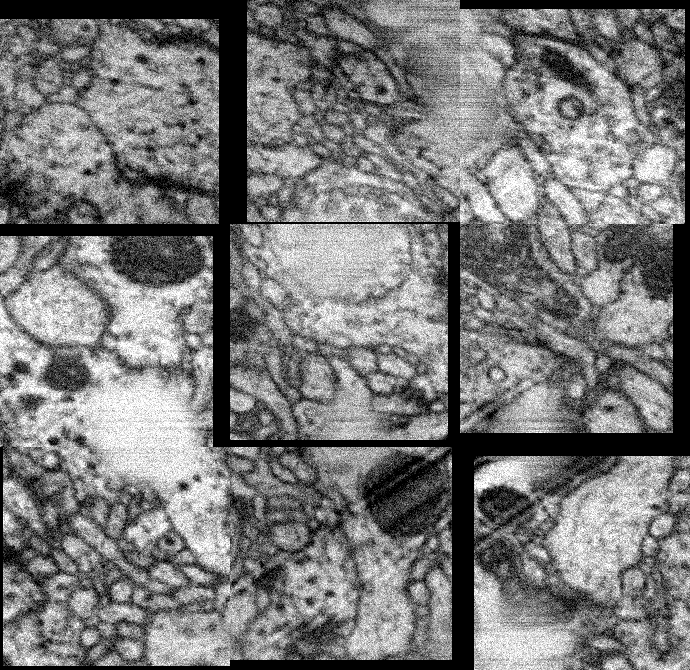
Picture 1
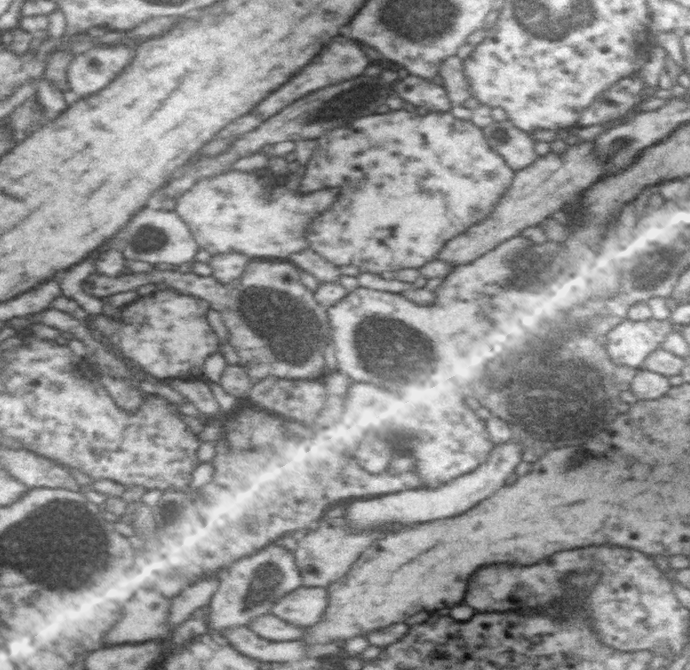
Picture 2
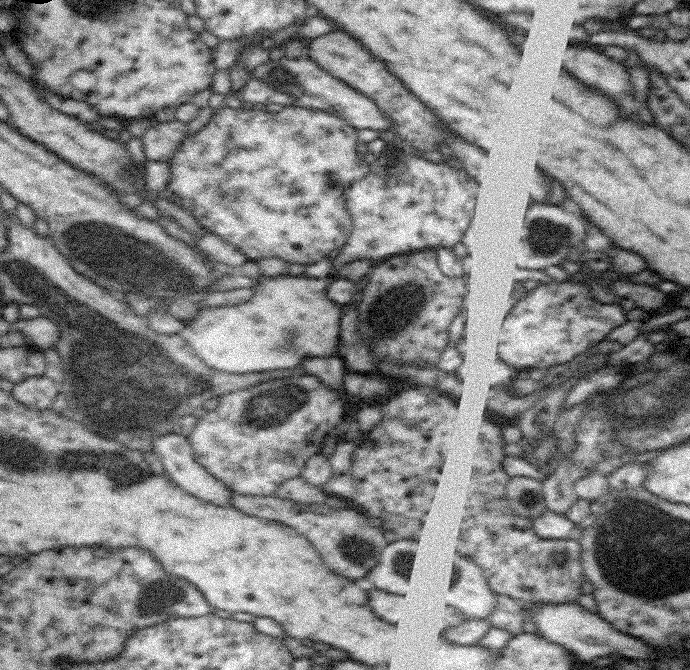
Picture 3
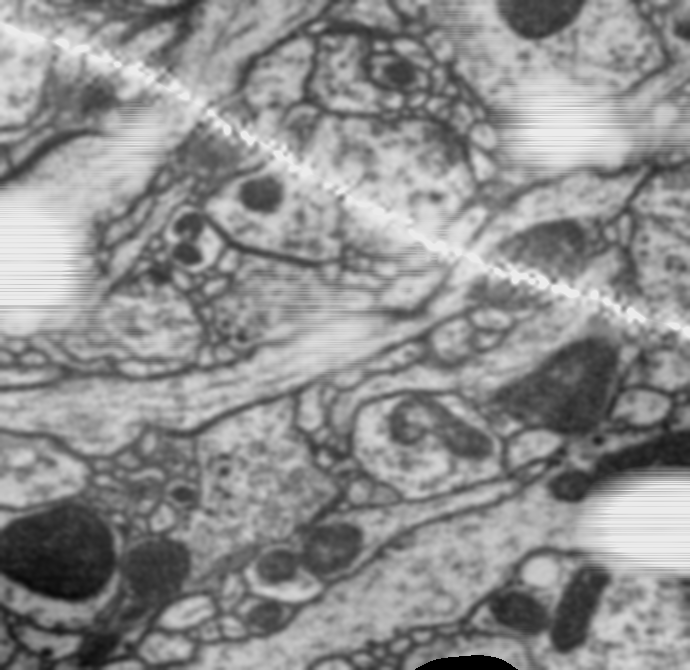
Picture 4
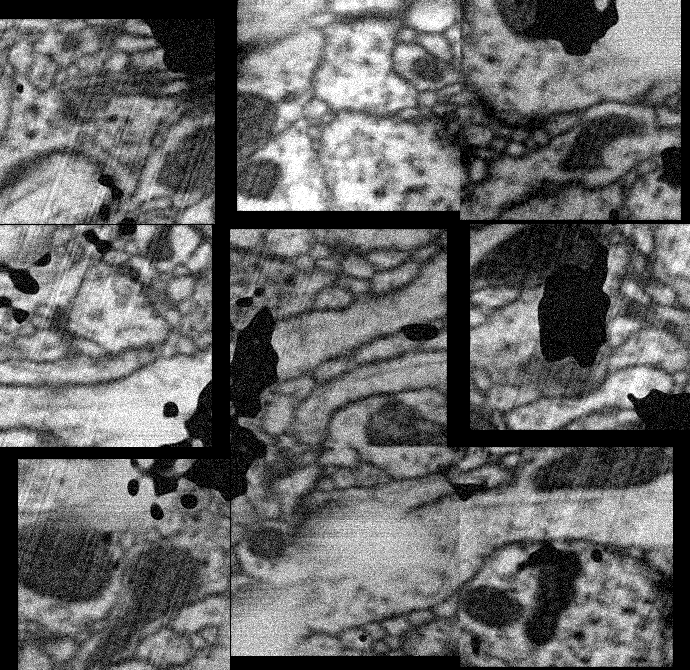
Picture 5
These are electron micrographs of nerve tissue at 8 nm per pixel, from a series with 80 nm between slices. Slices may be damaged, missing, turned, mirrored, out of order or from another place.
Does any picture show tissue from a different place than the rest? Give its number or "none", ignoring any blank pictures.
1

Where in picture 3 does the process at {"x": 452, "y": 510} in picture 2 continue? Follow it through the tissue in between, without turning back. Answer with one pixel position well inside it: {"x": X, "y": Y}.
{"x": 175, "y": 451}

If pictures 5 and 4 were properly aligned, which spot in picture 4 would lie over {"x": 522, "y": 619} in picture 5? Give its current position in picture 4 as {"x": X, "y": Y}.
{"x": 550, "y": 627}

